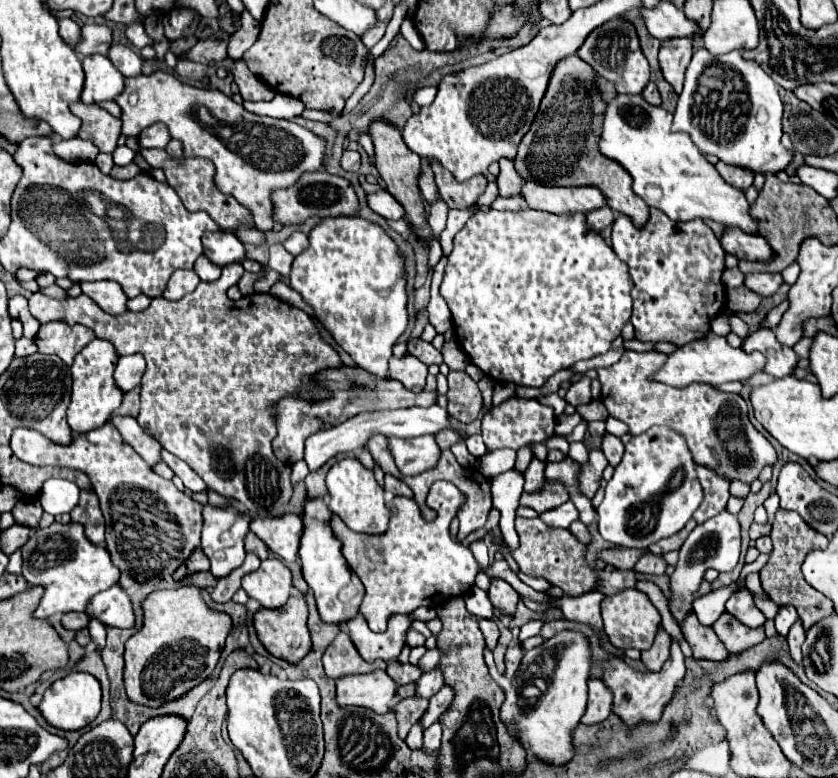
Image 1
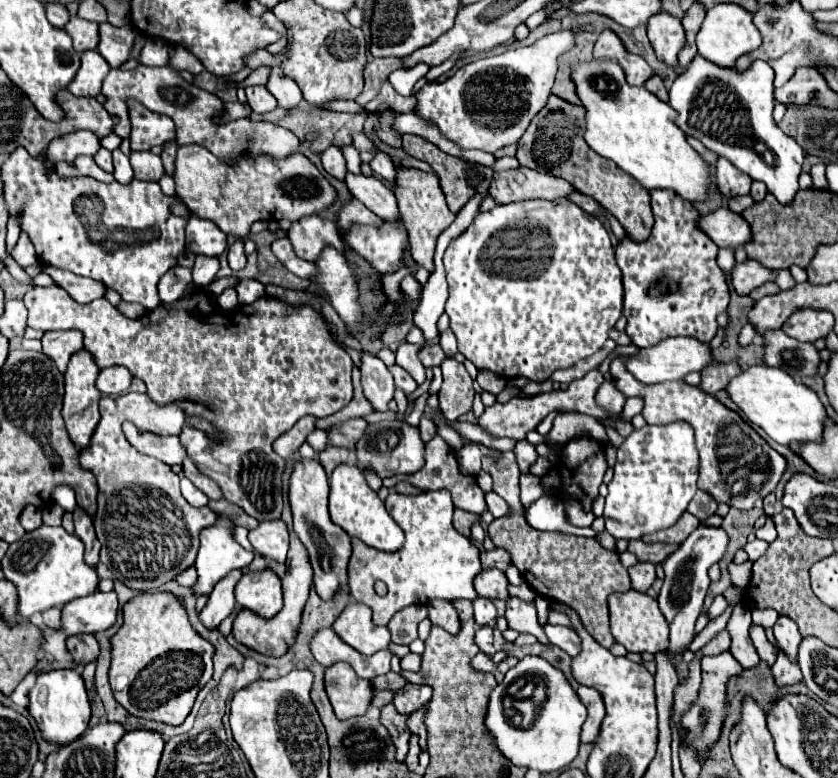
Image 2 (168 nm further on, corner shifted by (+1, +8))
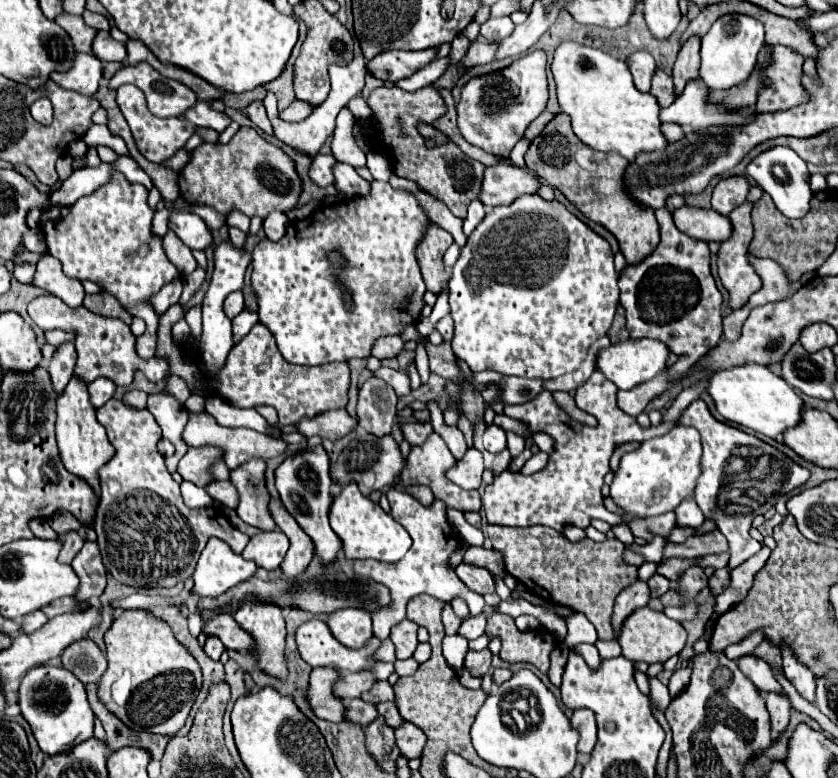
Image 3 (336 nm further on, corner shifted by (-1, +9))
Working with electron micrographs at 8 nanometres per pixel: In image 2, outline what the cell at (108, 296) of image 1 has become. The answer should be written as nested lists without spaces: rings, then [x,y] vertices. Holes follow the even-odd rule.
[[[43,265],[41,267],[45,273],[49,273],[53,277],[53,281],[63,287],[75,301],[81,301],[81,303],[91,303],[95,299],[101,299],[105,297],[105,291],[107,287],[101,285],[101,281],[93,281],[89,277],[77,277],[75,273],[69,273],[69,271],[61,271],[57,267],[51,267],[51,265]]]

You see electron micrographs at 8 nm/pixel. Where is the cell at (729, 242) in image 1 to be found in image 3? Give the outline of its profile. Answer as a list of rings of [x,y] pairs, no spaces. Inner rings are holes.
[[[681,206],[673,212],[675,226],[697,240],[725,240],[731,236],[731,222],[717,214],[715,210],[703,210],[703,208],[693,208],[693,206]]]

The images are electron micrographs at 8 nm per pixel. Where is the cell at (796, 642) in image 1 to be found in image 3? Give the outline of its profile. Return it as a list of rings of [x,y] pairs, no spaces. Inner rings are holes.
[[[765,694],[765,702],[767,702],[769,716],[771,716],[771,740],[777,742],[789,724],[789,712],[791,712],[789,698],[785,694],[781,694],[781,696]]]

